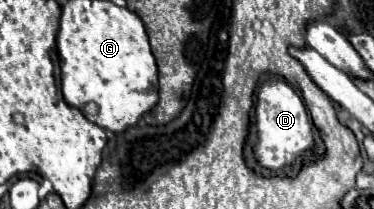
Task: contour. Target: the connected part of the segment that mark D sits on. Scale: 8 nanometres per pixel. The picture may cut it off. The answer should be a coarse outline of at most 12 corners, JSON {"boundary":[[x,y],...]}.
{"boundary":[[285,80],[261,86],[255,154],[279,172],[313,148],[313,124]]}

